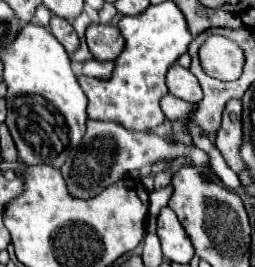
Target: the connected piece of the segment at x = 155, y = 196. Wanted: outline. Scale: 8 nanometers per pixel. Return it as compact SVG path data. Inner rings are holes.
M166 186L166 188L162 188L162 190L150 192L150 216L152 216L152 218L156 218L158 212L168 204L172 192L174 192L172 186Z

